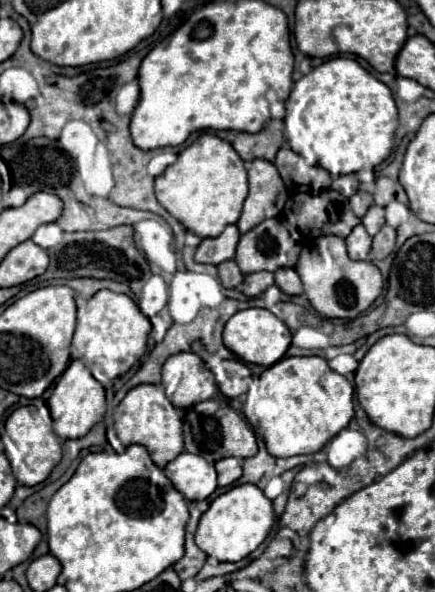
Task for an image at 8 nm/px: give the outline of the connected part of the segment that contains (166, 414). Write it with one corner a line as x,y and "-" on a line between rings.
163,383
141,384
133,387
115,409
114,424
106,430
107,440
117,453
123,453
133,443
147,447
153,463
163,469
184,451
183,423
187,411
171,405

